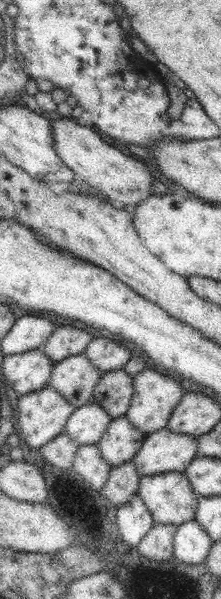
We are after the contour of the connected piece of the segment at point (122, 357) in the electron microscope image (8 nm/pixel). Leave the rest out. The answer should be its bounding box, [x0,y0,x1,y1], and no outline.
[84,337,136,373]

